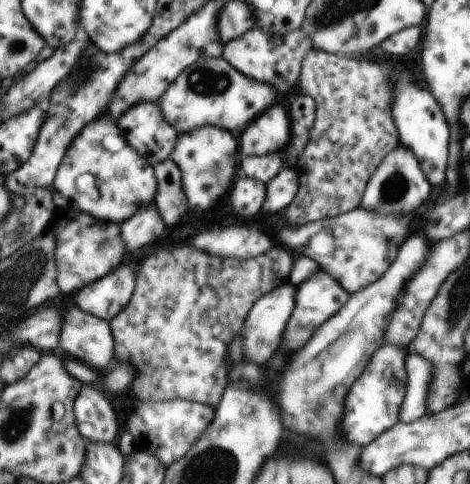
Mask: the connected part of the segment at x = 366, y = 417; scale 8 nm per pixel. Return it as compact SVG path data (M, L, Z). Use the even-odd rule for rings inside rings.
M388 344L374 353L372 361L366 367L366 373L362 375L362 379L358 379L358 383L354 383L346 397L346 419L342 419L342 433L346 435L346 439L358 445L368 445L386 429L398 423L398 411L402 407L406 391L407 371L404 363L408 353L409 349L404 346L394 347Z

